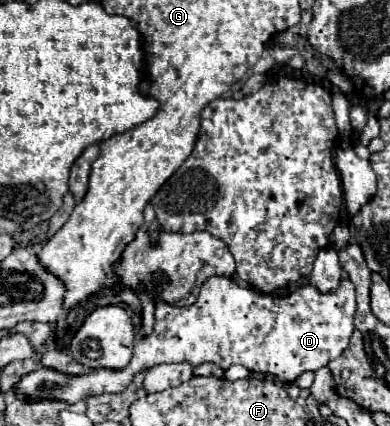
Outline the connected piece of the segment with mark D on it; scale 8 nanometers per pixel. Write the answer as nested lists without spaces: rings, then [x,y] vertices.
[[[210,277],[202,285],[200,295],[192,307],[180,309],[180,307],[172,307],[168,303],[158,303],[156,305],[156,325],[154,325],[154,331],[150,337],[142,337],[138,333],[140,315],[132,315],[132,321],[136,327],[136,345],[134,345],[132,361],[124,369],[120,369],[120,371],[92,369],[88,375],[72,377],[72,375],[66,375],[60,371],[40,367],[38,371],[28,373],[20,379],[20,383],[16,385],[16,393],[22,397],[28,397],[32,401],[58,399],[58,401],[66,401],[66,403],[76,403],[76,401],[86,399],[88,395],[96,395],[96,393],[122,393],[138,371],[160,365],[160,363],[180,363],[180,361],[188,361],[194,367],[200,363],[212,361],[222,369],[228,369],[232,365],[244,365],[252,373],[272,373],[282,383],[292,383],[304,371],[318,371],[320,367],[326,367],[330,359],[342,355],[342,351],[348,347],[352,331],[354,331],[354,311],[356,311],[356,299],[354,299],[354,285],[350,279],[344,279],[340,283],[340,287],[328,295],[320,293],[312,285],[304,285],[286,297],[276,297],[276,295],[258,293],[250,287],[240,287],[238,283],[234,283],[234,279]]]

